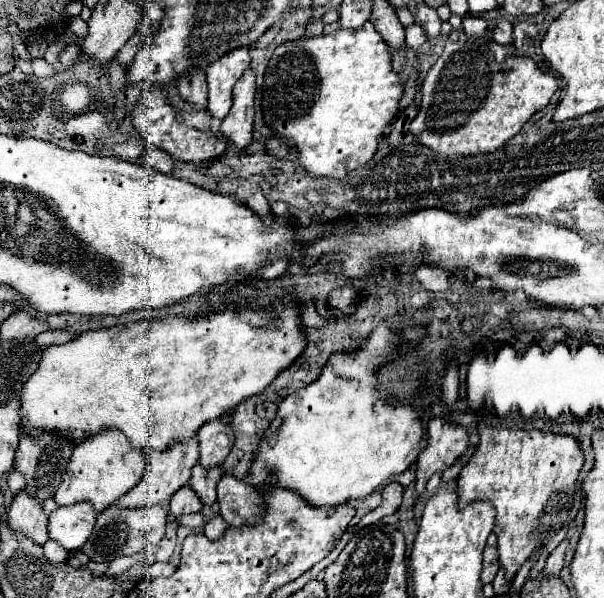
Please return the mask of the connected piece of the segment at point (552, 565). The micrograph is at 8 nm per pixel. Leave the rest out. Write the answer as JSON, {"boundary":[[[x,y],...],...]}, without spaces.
{"boundary":[[[567,539],[561,541],[559,547],[547,557],[547,561],[545,561],[545,569],[541,571],[541,577],[545,577],[545,575],[559,575],[559,571],[561,571],[561,567],[563,567],[565,547],[567,547]]]}

